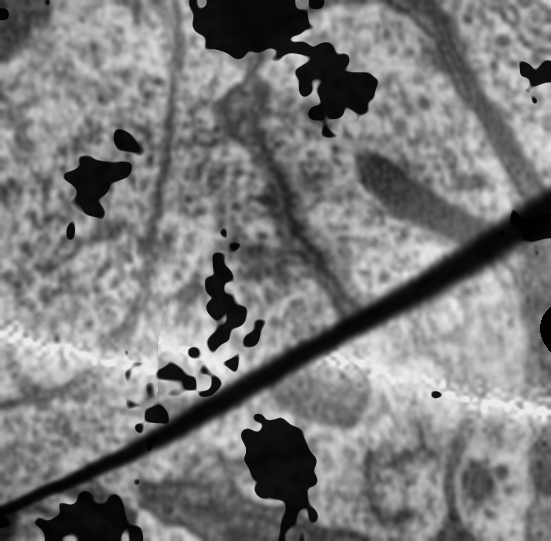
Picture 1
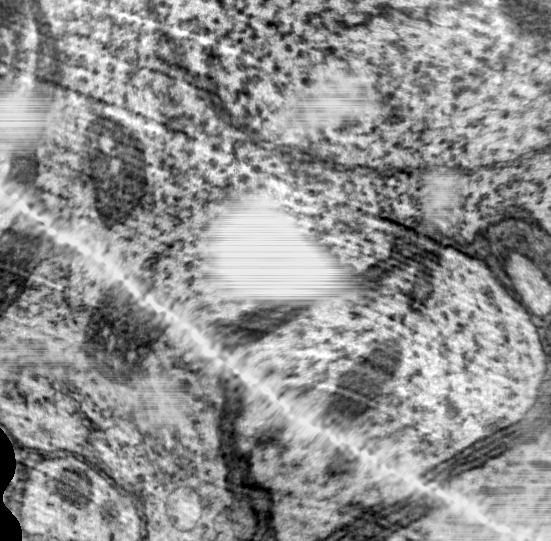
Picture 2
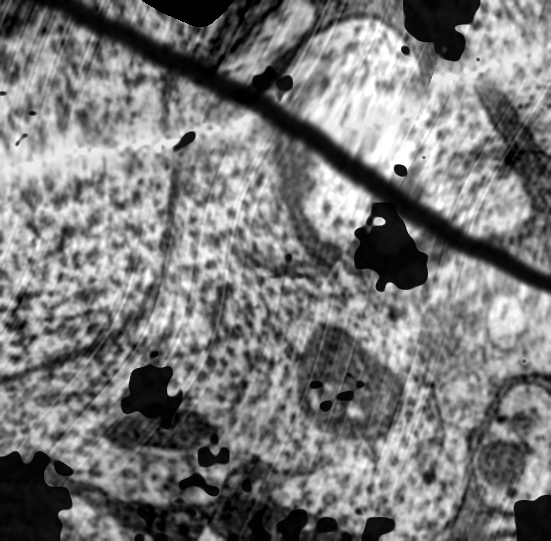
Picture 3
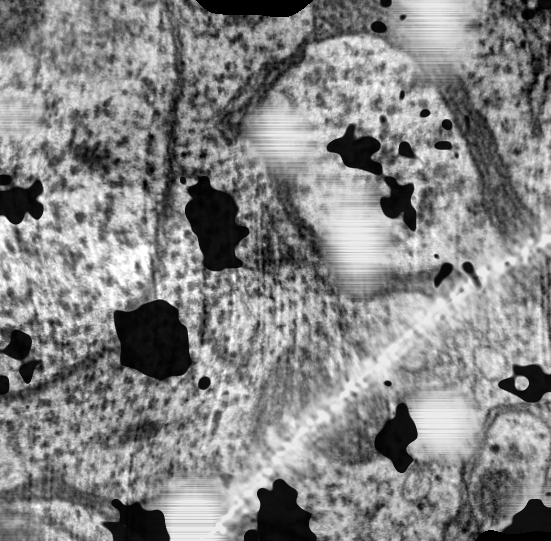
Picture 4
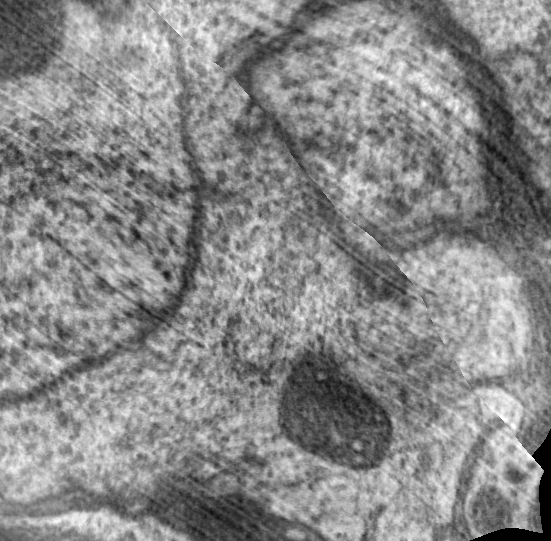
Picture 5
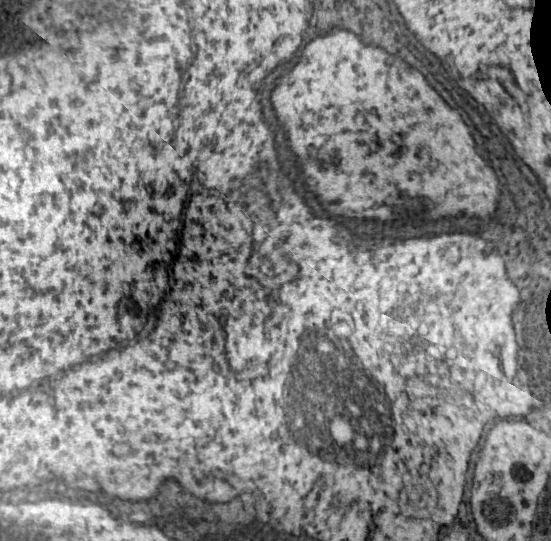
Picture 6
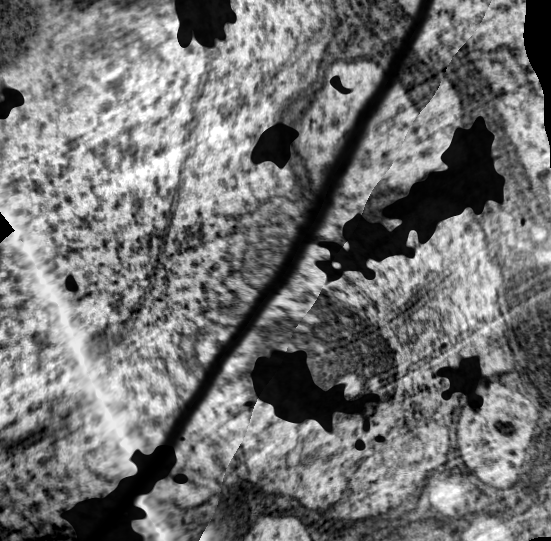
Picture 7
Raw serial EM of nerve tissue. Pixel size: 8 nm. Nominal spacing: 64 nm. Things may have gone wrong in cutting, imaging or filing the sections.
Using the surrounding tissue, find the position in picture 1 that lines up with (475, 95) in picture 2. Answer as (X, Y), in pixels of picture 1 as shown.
(95, 81)

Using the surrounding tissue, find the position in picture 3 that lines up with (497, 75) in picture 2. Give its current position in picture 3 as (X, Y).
(73, 41)

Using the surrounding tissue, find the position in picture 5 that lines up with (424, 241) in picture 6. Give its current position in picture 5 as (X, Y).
(410, 235)

